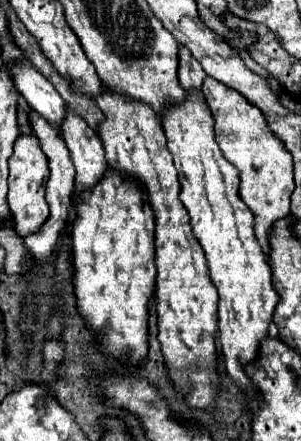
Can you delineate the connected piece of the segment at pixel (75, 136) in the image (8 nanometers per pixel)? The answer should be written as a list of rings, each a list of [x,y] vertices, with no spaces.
[[[67,110],[69,114],[65,114],[65,122],[61,124],[61,136],[71,150],[71,160],[77,170],[75,194],[81,194],[103,178],[107,160],[97,132],[89,128],[75,110]]]

